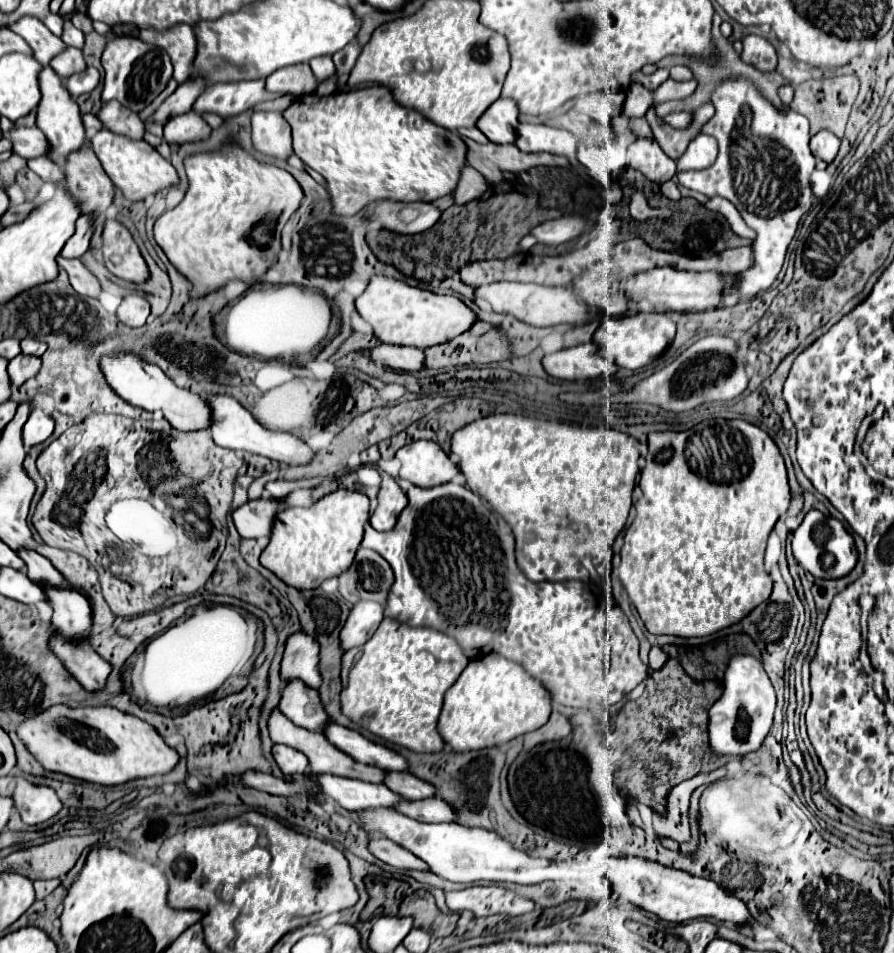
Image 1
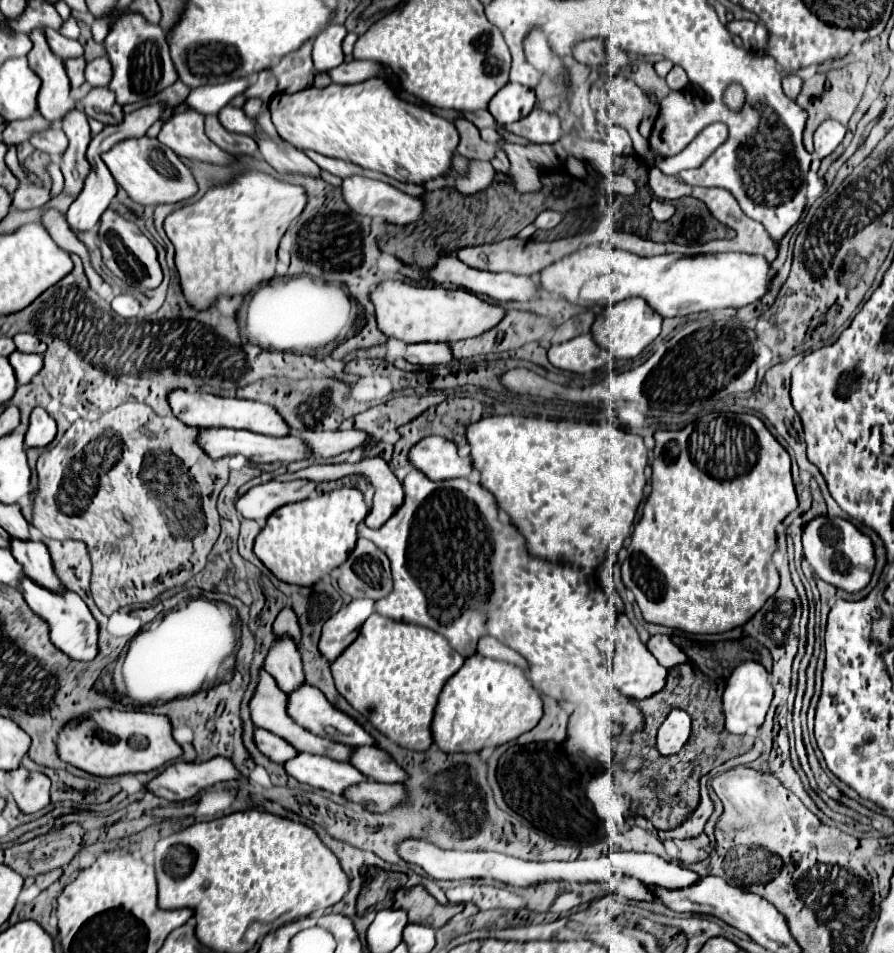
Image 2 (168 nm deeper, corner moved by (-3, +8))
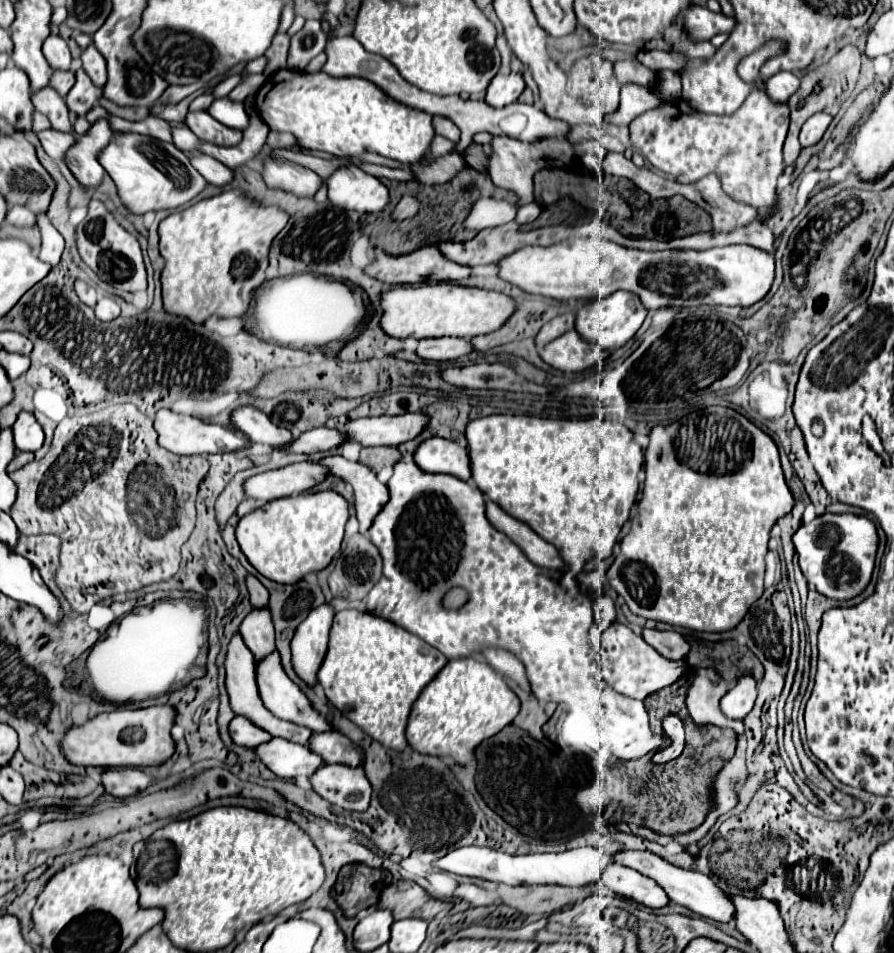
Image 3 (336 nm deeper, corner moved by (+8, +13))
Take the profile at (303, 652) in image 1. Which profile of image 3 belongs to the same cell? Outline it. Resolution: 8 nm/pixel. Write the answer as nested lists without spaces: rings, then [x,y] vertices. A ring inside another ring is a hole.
[[[247,576],[247,588],[251,594],[253,608],[267,608],[269,606],[269,590],[255,576]]]

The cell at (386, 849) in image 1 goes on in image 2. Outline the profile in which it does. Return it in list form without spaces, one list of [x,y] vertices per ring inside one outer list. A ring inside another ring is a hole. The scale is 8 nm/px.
[[[404,841],[398,847],[398,853],[408,863],[420,865],[430,877],[434,879],[496,879],[506,885],[514,887],[532,887],[546,881],[570,881],[570,883],[584,883],[588,875],[592,875],[592,863],[584,863],[584,859],[576,861],[524,861],[516,859],[504,853],[494,851],[442,851],[438,847],[432,847],[424,841]]]

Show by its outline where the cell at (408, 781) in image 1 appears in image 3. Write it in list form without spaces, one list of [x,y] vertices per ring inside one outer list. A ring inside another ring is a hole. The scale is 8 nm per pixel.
[[[337,730],[313,734],[309,748],[319,756],[323,756],[327,764],[343,764],[343,766],[357,768],[363,766],[365,762],[363,750],[355,746],[349,738],[345,738],[345,734],[339,734]]]

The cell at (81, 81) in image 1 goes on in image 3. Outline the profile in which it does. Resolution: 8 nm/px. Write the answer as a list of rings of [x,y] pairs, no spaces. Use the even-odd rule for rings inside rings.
[[[89,44],[83,50],[81,60],[83,60],[83,70],[93,80],[93,84],[103,88],[103,84],[107,82],[107,70],[105,70],[105,58],[99,54],[99,50],[93,44]]]

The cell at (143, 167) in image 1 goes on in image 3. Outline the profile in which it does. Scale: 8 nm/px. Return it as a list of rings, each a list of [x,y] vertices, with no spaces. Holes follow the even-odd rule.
[[[115,134],[107,148],[101,150],[97,160],[113,178],[121,202],[133,214],[179,208],[193,200],[207,186],[207,180],[191,166],[189,158],[171,142],[161,142],[141,134]]]

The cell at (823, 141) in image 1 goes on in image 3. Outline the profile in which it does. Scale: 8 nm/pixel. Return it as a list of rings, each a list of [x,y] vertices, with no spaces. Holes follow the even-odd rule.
[[[825,112],[813,114],[813,116],[803,124],[803,128],[801,128],[801,136],[799,136],[801,146],[813,146],[813,144],[817,144],[817,142],[823,138],[825,130],[829,128],[831,120],[833,120],[833,116],[825,114]]]

